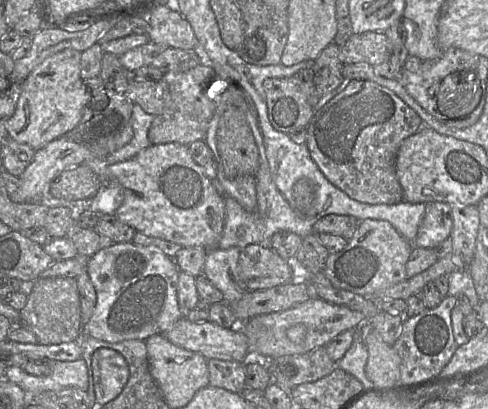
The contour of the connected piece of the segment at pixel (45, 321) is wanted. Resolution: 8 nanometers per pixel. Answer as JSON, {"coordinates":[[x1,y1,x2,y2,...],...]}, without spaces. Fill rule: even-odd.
{"coordinates":[[38,278,34,281,25,307,19,313,19,325,33,332,41,345,77,341,83,331,80,295,75,278]]}

